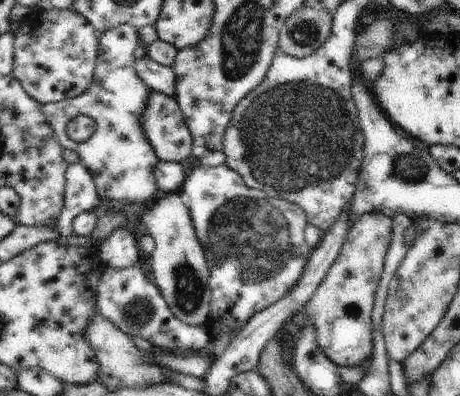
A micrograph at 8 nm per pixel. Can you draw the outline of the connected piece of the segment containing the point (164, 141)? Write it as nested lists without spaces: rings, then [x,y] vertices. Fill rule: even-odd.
[[[150,92],[140,126],[160,161],[180,163],[190,156],[192,135],[175,98]]]

